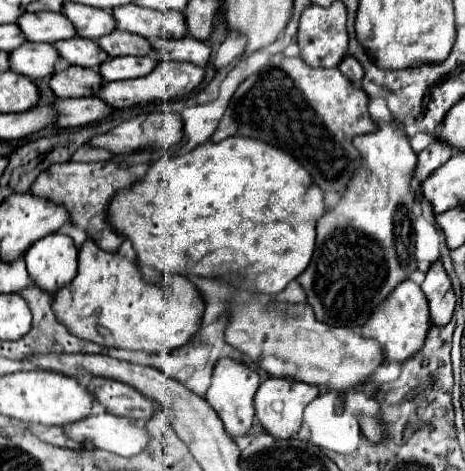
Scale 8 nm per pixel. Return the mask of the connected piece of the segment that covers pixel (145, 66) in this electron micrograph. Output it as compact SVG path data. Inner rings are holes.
M145 55L145 57L111 57L99 67L99 71L101 71L105 81L121 81L121 79L145 77L155 67L157 67L157 59L151 55Z

